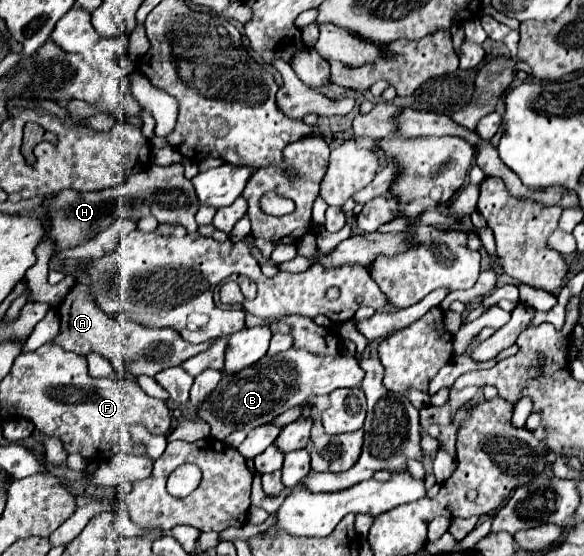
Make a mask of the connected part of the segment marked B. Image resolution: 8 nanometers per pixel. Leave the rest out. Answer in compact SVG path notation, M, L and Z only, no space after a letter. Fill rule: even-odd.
M287 350L287 352L279 352L275 356L263 356L259 362L255 362L253 366L233 374L233 376L223 376L221 384L217 386L217 390L211 394L211 398L199 408L199 418L205 420L211 426L211 436L217 440L225 440L231 432L245 428L247 432L263 426L267 422L271 422L275 416L283 414L289 408L301 406L309 396L323 396L323 394L331 394L337 388L359 388L363 382L365 372L361 370L361 366L357 364L357 360L353 356L315 356L307 350Z

